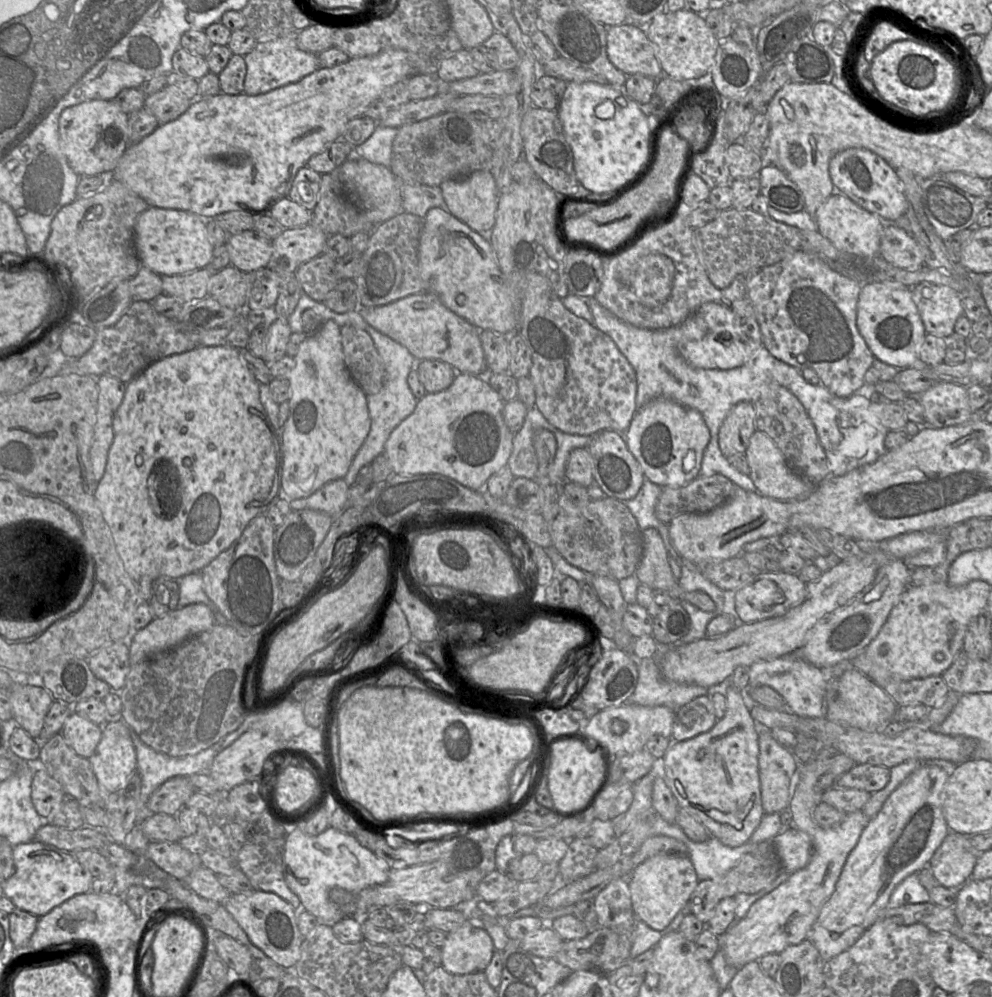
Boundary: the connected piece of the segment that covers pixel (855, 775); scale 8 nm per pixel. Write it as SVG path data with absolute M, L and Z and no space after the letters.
M856 764L849 771L840 775L832 787L853 788L870 794L882 790L890 780L890 770L883 766Z

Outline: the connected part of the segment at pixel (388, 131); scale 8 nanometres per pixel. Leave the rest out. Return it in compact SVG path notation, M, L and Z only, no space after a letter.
M378 126L373 134L354 149L354 156L372 163L389 167L392 156L392 142L398 128Z

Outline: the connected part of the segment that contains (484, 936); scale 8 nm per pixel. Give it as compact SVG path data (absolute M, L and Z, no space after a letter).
M465 921L456 930L447 933L441 947L441 966L451 974L483 972L494 952L489 934Z

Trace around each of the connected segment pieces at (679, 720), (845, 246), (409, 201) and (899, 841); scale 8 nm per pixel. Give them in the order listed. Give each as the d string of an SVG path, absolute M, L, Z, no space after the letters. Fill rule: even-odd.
M701 695L676 710L670 738L683 741L707 732L717 718L714 706L708 695Z
M835 192L817 210L814 217L817 231L838 249L861 256L879 255L885 222L865 210L847 196Z
M401 183L403 210L424 219L432 208L447 210L440 186Z
M924 761L886 799L881 810L872 817L847 857L835 890L822 906L813 922L809 940L824 961L830 960L850 948L888 907L896 887L908 876L928 866L932 856L950 833L942 809L943 789L956 764L948 761Z

